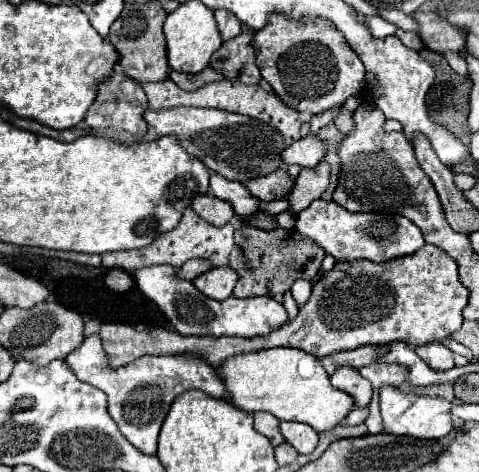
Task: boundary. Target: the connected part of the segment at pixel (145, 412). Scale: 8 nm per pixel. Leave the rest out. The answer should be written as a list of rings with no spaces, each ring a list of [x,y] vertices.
[[[97,335],[87,337],[75,351],[67,355],[69,369],[77,379],[87,381],[107,393],[107,411],[125,435],[125,439],[145,455],[157,453],[157,437],[163,419],[169,413],[171,403],[185,391],[199,389],[209,397],[225,397],[225,385],[221,383],[217,371],[201,357],[195,355],[161,355],[161,357],[141,357],[125,367],[111,369],[107,365],[107,355],[103,353],[101,339]]]

